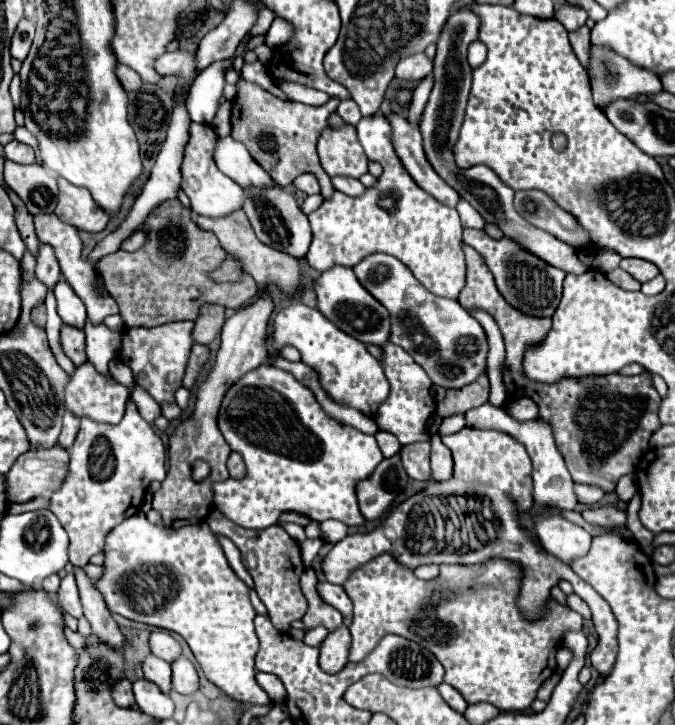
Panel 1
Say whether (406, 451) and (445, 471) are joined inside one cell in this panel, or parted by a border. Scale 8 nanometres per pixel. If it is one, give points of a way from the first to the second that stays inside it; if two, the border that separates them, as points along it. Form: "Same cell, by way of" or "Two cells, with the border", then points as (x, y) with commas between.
Two cells, with the border (430, 440), (430, 461), (432, 477), (434, 478), (434, 481)

